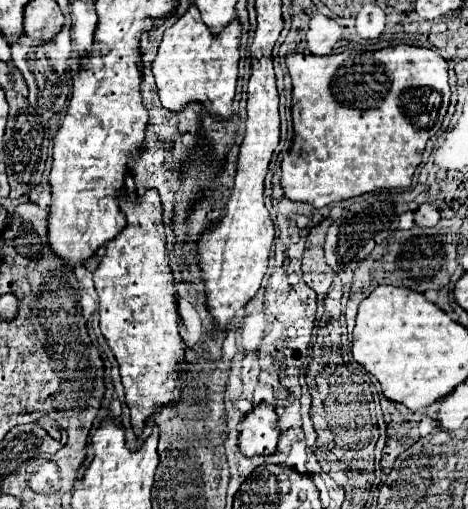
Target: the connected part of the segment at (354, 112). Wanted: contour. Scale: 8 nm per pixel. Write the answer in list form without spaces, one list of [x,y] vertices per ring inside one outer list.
[[[389,46],[383,50],[373,50],[373,52],[355,52],[355,50],[345,50],[341,54],[331,54],[331,56],[305,56],[305,54],[289,54],[287,56],[287,68],[289,76],[293,80],[293,100],[291,100],[291,114],[293,114],[293,128],[295,128],[295,138],[291,152],[283,156],[281,162],[281,184],[285,190],[285,196],[289,200],[297,202],[307,202],[315,208],[329,206],[331,202],[339,200],[349,200],[379,188],[409,188],[411,178],[415,174],[415,168],[421,164],[421,156],[425,150],[427,140],[441,128],[441,122],[447,114],[449,106],[449,82],[447,82],[447,62],[429,48],[419,48],[419,46]]]

